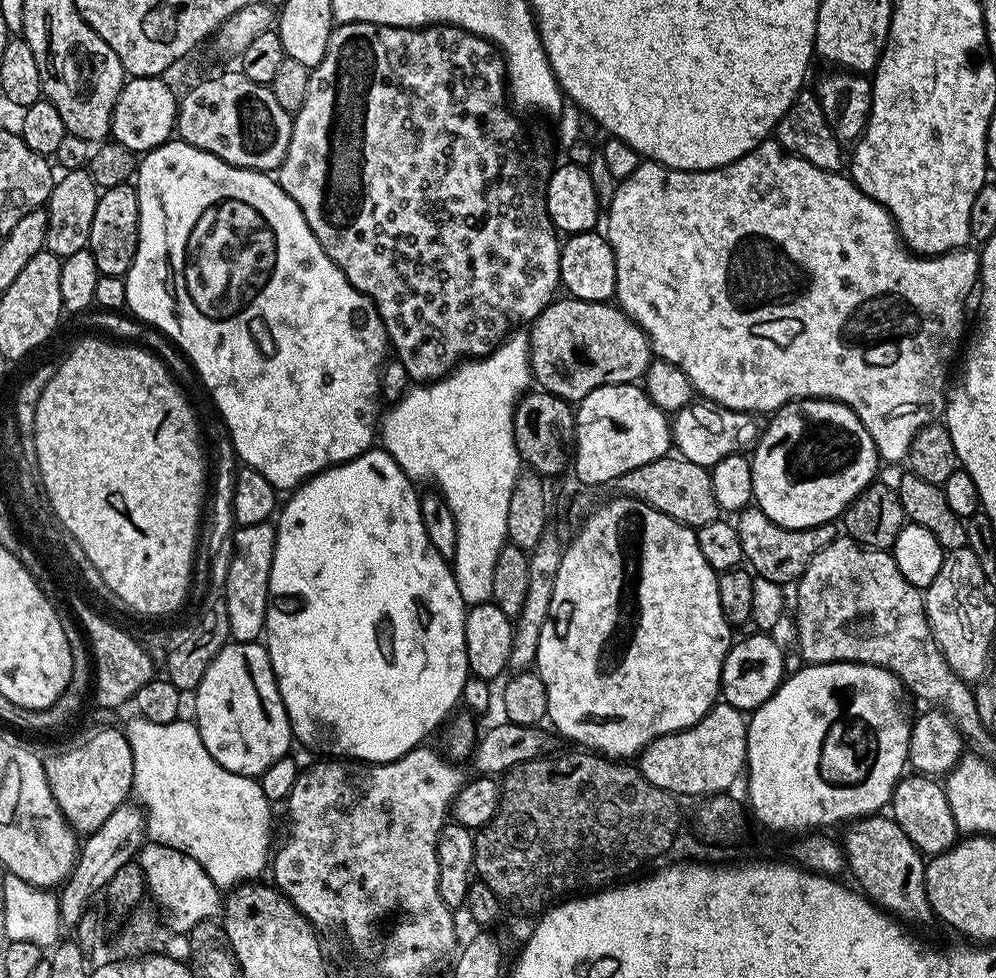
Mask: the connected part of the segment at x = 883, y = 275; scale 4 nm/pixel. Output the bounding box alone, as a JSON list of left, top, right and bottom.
[606,138,980,464]

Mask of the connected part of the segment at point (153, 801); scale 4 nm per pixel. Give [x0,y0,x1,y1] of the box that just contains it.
[126,718,273,890]

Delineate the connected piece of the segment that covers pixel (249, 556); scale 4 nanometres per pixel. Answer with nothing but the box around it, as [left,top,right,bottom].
[222,523,276,644]

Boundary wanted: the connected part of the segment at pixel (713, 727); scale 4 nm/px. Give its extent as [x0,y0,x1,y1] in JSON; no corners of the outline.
[638,702,748,798]

